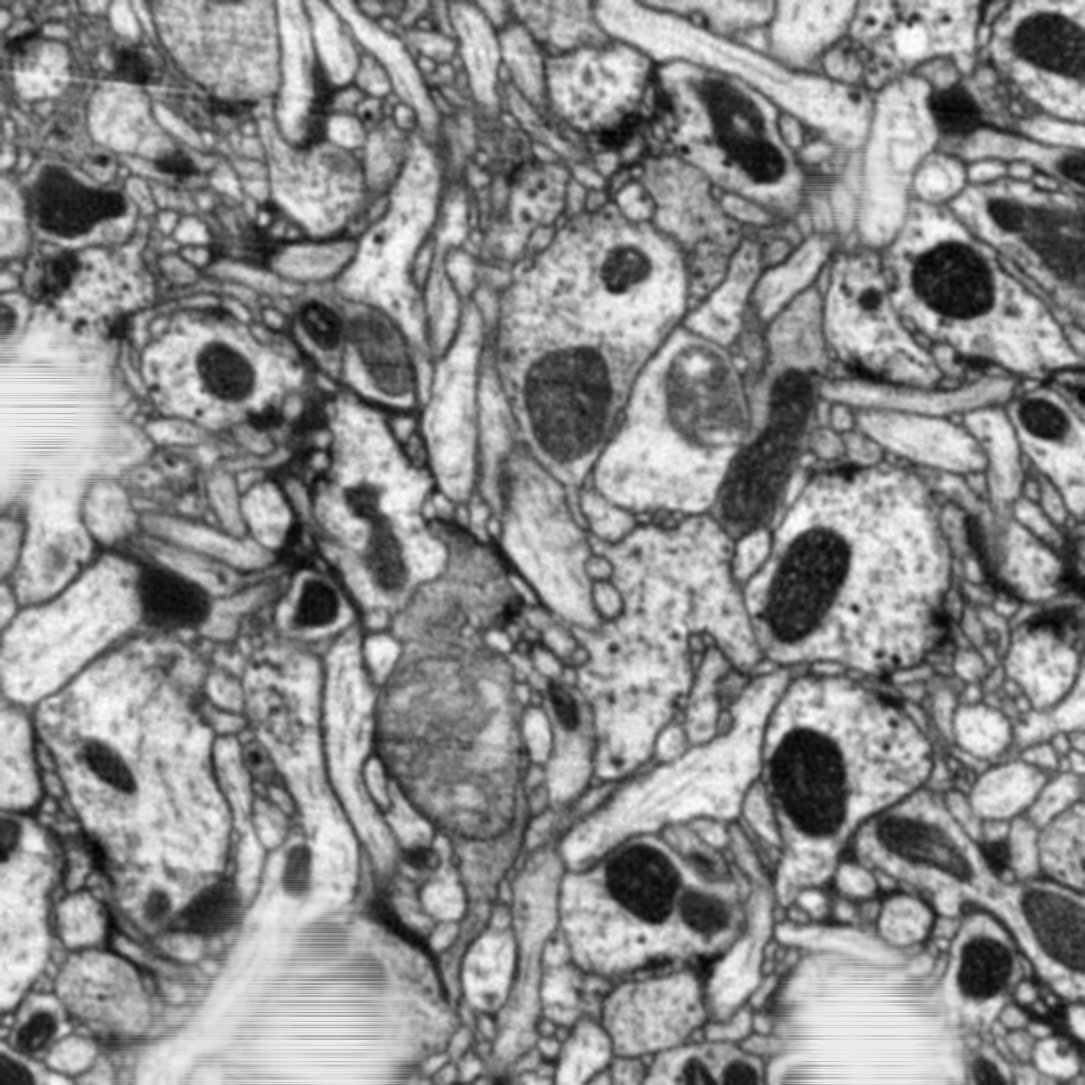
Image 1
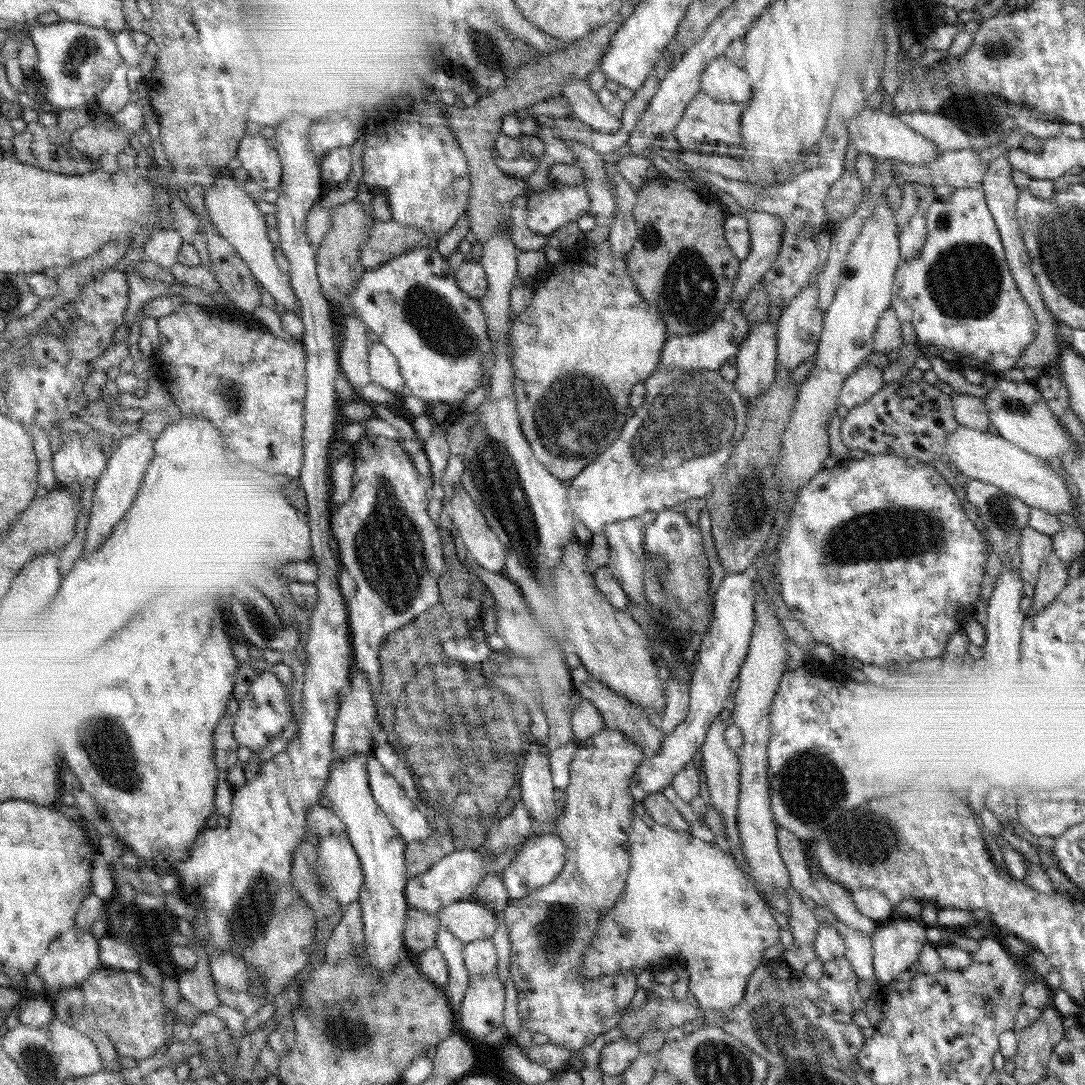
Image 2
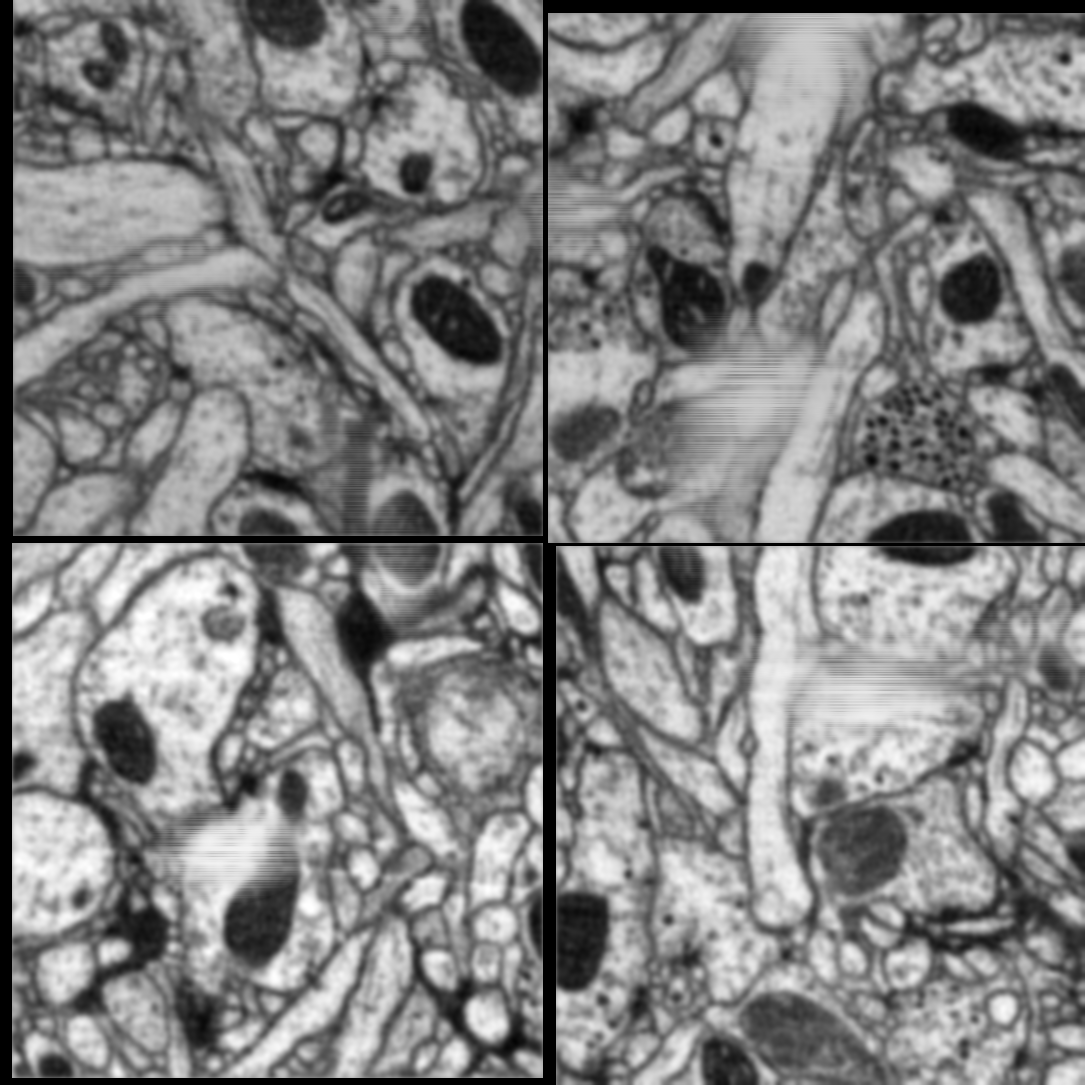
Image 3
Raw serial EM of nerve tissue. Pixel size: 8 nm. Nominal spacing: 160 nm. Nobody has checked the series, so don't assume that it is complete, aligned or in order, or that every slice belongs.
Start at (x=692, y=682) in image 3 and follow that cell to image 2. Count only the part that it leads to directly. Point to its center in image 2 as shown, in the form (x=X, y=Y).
(x=678, y=695)

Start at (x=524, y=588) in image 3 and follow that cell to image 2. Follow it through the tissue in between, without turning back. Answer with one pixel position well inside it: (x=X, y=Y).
(x=481, y=541)

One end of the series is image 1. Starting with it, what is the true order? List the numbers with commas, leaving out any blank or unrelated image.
1, 2, 3

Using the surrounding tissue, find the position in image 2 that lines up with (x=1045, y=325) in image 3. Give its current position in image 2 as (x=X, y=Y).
(x=1040, y=313)

